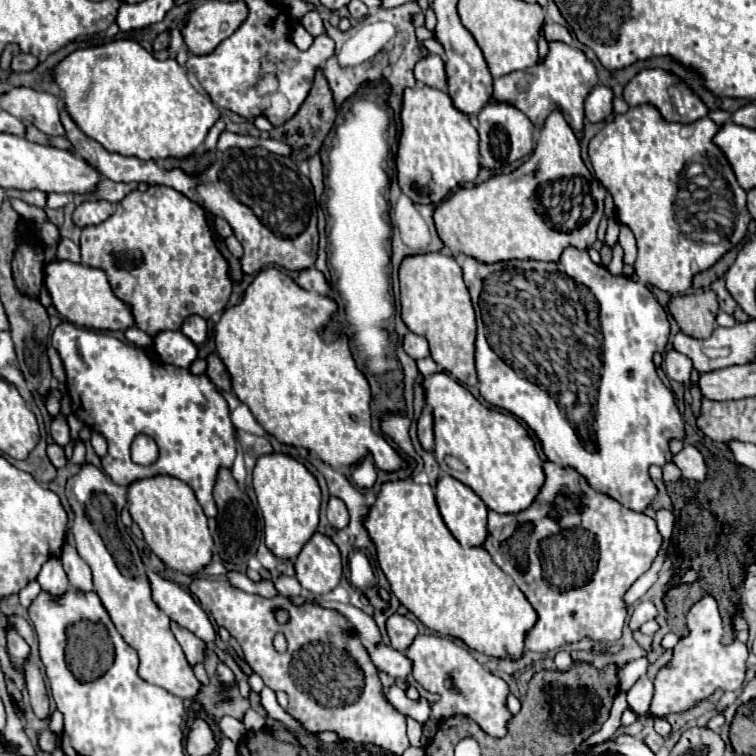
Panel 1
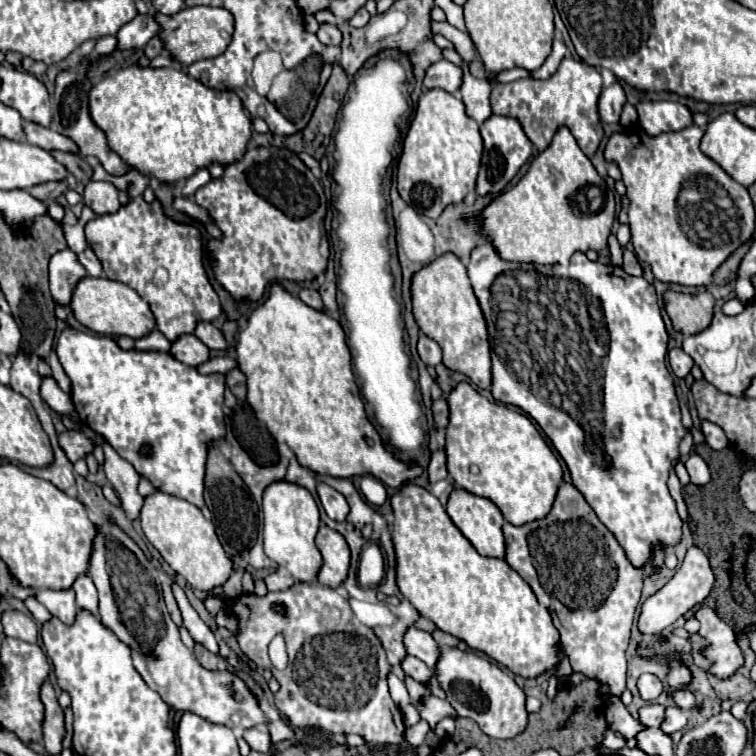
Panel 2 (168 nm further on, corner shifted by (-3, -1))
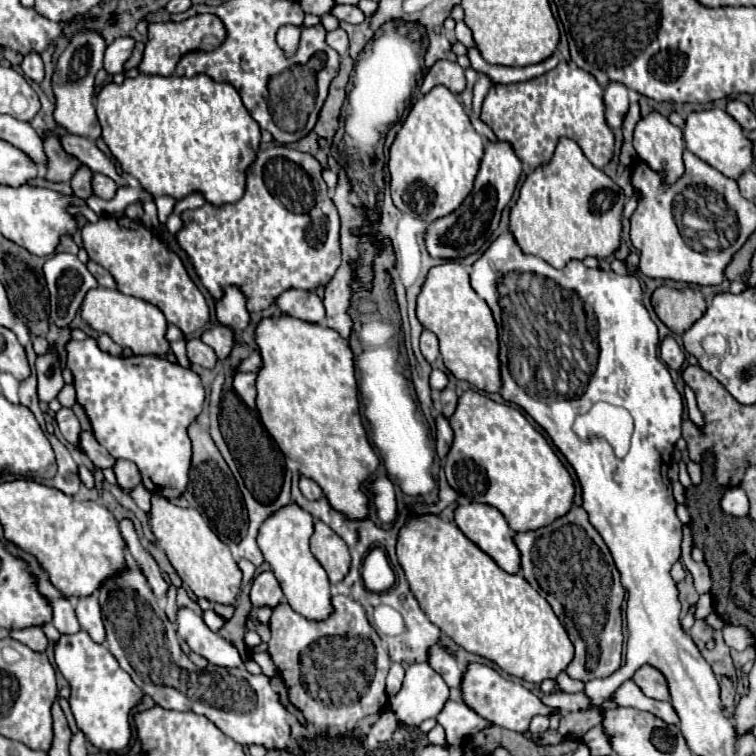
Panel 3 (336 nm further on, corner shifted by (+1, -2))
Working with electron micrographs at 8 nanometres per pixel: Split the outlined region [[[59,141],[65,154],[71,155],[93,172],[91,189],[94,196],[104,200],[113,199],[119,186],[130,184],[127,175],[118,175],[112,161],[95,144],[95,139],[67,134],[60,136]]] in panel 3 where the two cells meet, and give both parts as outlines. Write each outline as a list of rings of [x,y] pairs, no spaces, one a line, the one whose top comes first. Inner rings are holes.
[[[67,134],[60,136],[59,141],[65,154],[71,155],[81,165],[88,166],[93,174],[101,173],[106,175],[119,186],[130,184],[127,175],[118,175],[112,161],[103,155],[100,148],[95,144],[95,139],[90,140],[90,138]]]
[[[95,173],[92,177],[91,189],[94,196],[109,200],[114,198],[116,190],[119,189],[119,185],[116,185],[116,183],[112,179],[109,179],[109,177],[106,177],[106,175]]]

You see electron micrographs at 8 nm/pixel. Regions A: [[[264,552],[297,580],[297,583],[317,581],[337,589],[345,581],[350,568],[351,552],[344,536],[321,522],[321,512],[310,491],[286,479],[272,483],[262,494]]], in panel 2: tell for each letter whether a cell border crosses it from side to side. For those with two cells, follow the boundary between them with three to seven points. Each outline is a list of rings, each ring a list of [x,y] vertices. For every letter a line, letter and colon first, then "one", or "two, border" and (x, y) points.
A: two, border (321, 522), (314, 536), (315, 546), (322, 559), (322, 564), (317, 573), (317, 580)

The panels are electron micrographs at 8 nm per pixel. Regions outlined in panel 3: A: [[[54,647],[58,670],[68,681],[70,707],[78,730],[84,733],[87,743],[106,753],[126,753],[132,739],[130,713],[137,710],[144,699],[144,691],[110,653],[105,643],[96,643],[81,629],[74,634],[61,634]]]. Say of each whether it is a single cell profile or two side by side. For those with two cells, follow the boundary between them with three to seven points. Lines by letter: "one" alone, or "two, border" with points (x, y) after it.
A: one

